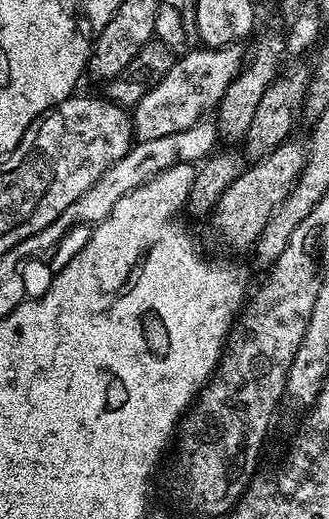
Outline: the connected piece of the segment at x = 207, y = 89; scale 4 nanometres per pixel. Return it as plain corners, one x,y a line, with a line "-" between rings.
242,43
226,44
223,48
209,48
199,46
196,52
187,52
178,57
169,70
155,84
148,87
146,94
142,96
136,104
133,105
133,132
139,140
148,140
149,138
161,138
165,134
177,134
181,130
189,130
193,125
198,124
200,120
208,115
207,111
214,109
223,101
224,94
229,90
229,86
234,80
238,79
239,73
245,67
243,60

